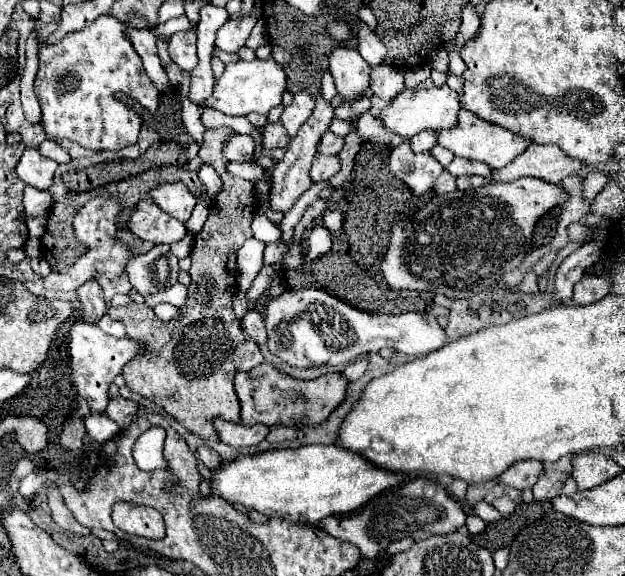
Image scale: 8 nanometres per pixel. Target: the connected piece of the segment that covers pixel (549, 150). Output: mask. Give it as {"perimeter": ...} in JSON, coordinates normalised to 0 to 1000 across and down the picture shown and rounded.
{"perimeter":[[[851,250],[832,274],[816,281],[806,295],[790,295],[790,316],[813,316],[832,306],[858,306],[874,316],[899,316],[906,306],[925,302],[938,285],[906,271],[893,253]]]}

